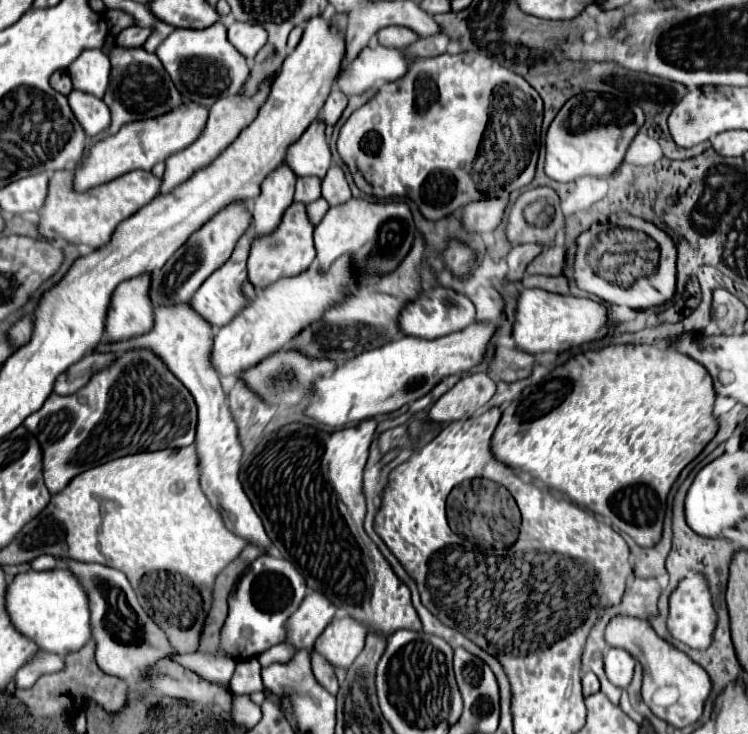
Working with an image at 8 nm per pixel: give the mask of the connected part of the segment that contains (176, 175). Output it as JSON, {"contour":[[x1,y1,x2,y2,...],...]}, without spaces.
{"contour":[[264,90,264,94,260,94,260,98,248,98,248,102,244,102,244,98,240,98,240,94,236,94,232,98,222,98,220,102,216,102,210,108,210,116,208,116,202,136,188,148,172,154,166,160,164,190,172,190,172,186,184,182,184,178,190,178,200,166,206,166,208,162,212,162,212,158,216,158,216,154,220,154,220,150,224,150,224,146,228,146,232,142,232,138,236,138,236,134,242,130,242,126,246,126,256,116,256,110,260,108,260,104,264,102,266,96,268,96,268,90]]}

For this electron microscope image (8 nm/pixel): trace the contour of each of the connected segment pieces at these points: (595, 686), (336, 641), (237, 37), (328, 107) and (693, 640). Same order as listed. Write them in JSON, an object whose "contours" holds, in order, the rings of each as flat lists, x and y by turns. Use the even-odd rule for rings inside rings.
{"contours":[[[586,672,582,676,582,688,584,688,584,696,590,696,590,694,594,694,594,692,600,690,600,682,598,682,598,678,596,678,594,672]],[[334,618,318,636,314,650,334,668,348,670,364,648,368,628,354,618]],[[234,22,228,26,228,40,248,62,252,62,252,58,258,54,258,50,264,46,266,38,268,38,266,30,256,24]],[[334,88,328,94,328,98,326,98,326,102,324,102,318,118,322,118,324,124,336,124,338,118,340,118,340,114,342,114,342,110,346,108,346,104,348,104,348,98,344,98,344,94,340,94,340,90]],[[690,572,678,582,674,592,670,594,666,626,672,638,680,640,688,648,702,652,712,644,712,634,716,630,716,610,712,606,712,592,708,586,708,578,702,572]]]}

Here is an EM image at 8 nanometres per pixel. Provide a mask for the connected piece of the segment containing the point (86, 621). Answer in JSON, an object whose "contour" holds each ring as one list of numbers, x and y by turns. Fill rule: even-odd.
{"contour":[[56,566,46,572,18,574,8,586,8,612,12,624,46,652,66,656,78,652,92,638,88,594,70,568]]}

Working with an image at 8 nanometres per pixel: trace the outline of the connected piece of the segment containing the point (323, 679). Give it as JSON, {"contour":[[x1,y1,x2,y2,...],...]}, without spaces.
{"contour":[[312,652,312,670,318,684,322,684,330,694,338,694,338,680,332,666,328,666,328,662,324,662,316,652]]}

